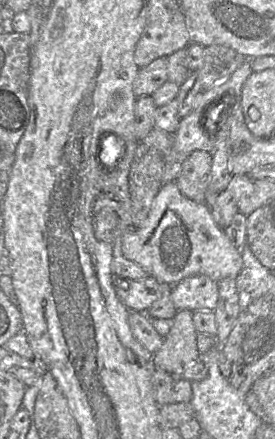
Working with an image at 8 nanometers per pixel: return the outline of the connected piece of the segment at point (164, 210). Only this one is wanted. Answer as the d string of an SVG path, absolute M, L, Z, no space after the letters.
M175 181L161 186L146 220L140 227L121 233L121 222L110 207L94 213L93 227L98 240L113 243L120 239L126 259L140 265L159 282L172 286L196 274L209 276L215 281L236 278L243 266L240 250L214 222L206 203L195 202L184 196Z

